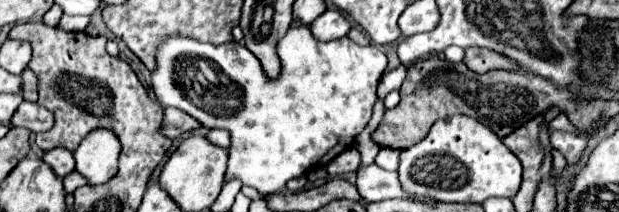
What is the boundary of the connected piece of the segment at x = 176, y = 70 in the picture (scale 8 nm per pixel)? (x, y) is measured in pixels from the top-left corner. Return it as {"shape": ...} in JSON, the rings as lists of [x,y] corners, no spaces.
{"shape":[[[298,25],[298,27],[290,27],[286,37],[278,43],[278,55],[282,61],[282,73],[278,77],[278,81],[268,81],[268,77],[264,75],[260,61],[246,49],[246,45],[242,43],[222,43],[222,45],[212,45],[212,43],[202,43],[196,41],[192,37],[180,37],[180,35],[172,35],[172,37],[164,37],[164,41],[158,45],[156,51],[156,69],[152,71],[152,89],[154,95],[158,99],[158,103],[162,107],[176,107],[184,113],[188,113],[190,117],[198,119],[204,127],[208,129],[226,129],[232,135],[232,147],[230,147],[230,159],[228,159],[228,171],[226,171],[226,181],[238,177],[244,185],[254,187],[258,193],[270,195],[270,193],[278,193],[286,187],[286,183],[290,179],[302,177],[304,173],[308,173],[310,169],[314,169],[316,165],[326,165],[328,161],[332,161],[338,153],[342,153],[344,149],[348,149],[354,139],[360,135],[360,131],[368,125],[370,117],[372,117],[372,107],[376,103],[376,87],[380,83],[380,49],[374,45],[362,47],[358,43],[354,43],[350,37],[344,39],[336,39],[336,41],[320,41],[312,35],[310,27],[306,25]]]}

